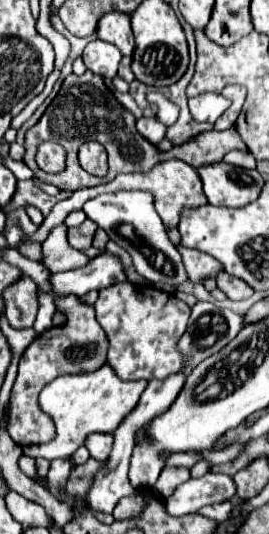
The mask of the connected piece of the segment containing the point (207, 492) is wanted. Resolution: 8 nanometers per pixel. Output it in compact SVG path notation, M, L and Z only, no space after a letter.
M207 472L201 478L187 480L173 496L165 498L165 508L173 516L193 514L203 506L235 498L235 480L223 472Z

